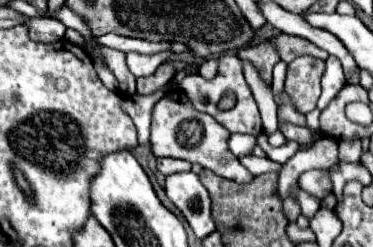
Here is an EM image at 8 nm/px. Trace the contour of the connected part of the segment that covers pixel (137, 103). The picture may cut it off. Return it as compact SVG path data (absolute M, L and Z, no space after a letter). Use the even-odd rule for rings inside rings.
M166 85L164 89L152 93L152 95L132 95L122 99L122 109L132 117L136 129L138 129L138 141L146 143L150 135L150 121L152 121L152 107L160 97L166 97L170 91L174 91L172 85Z

